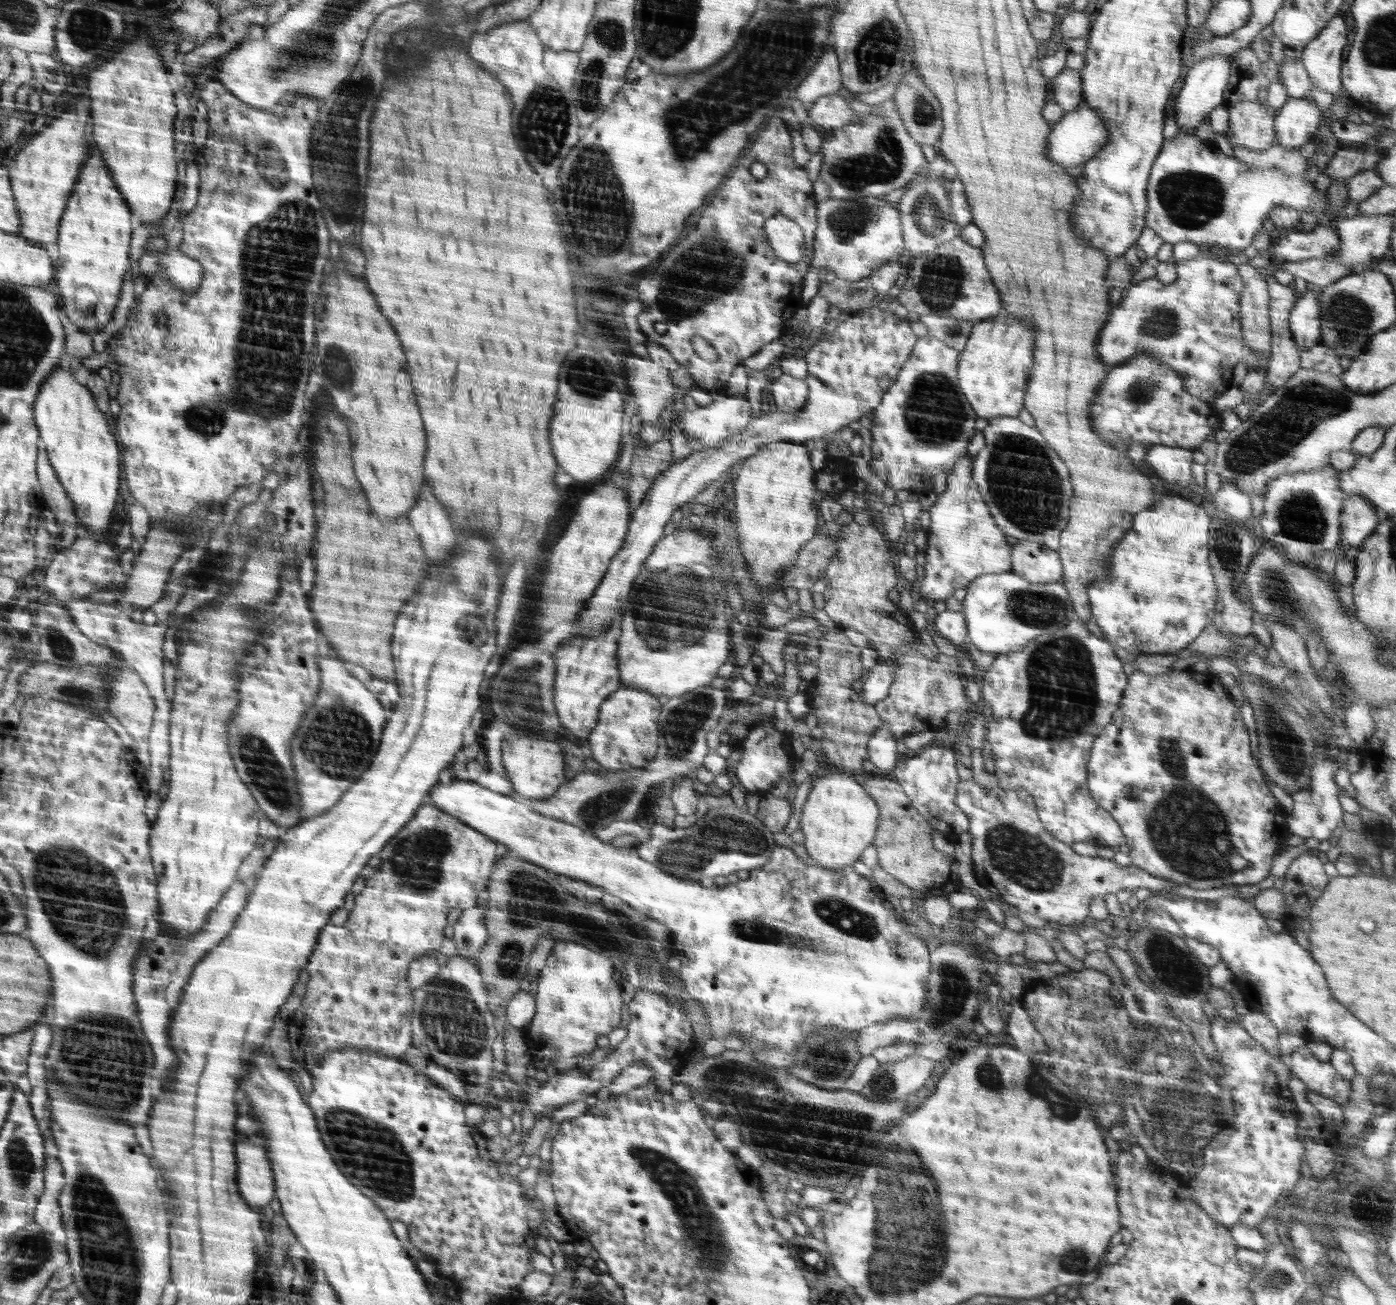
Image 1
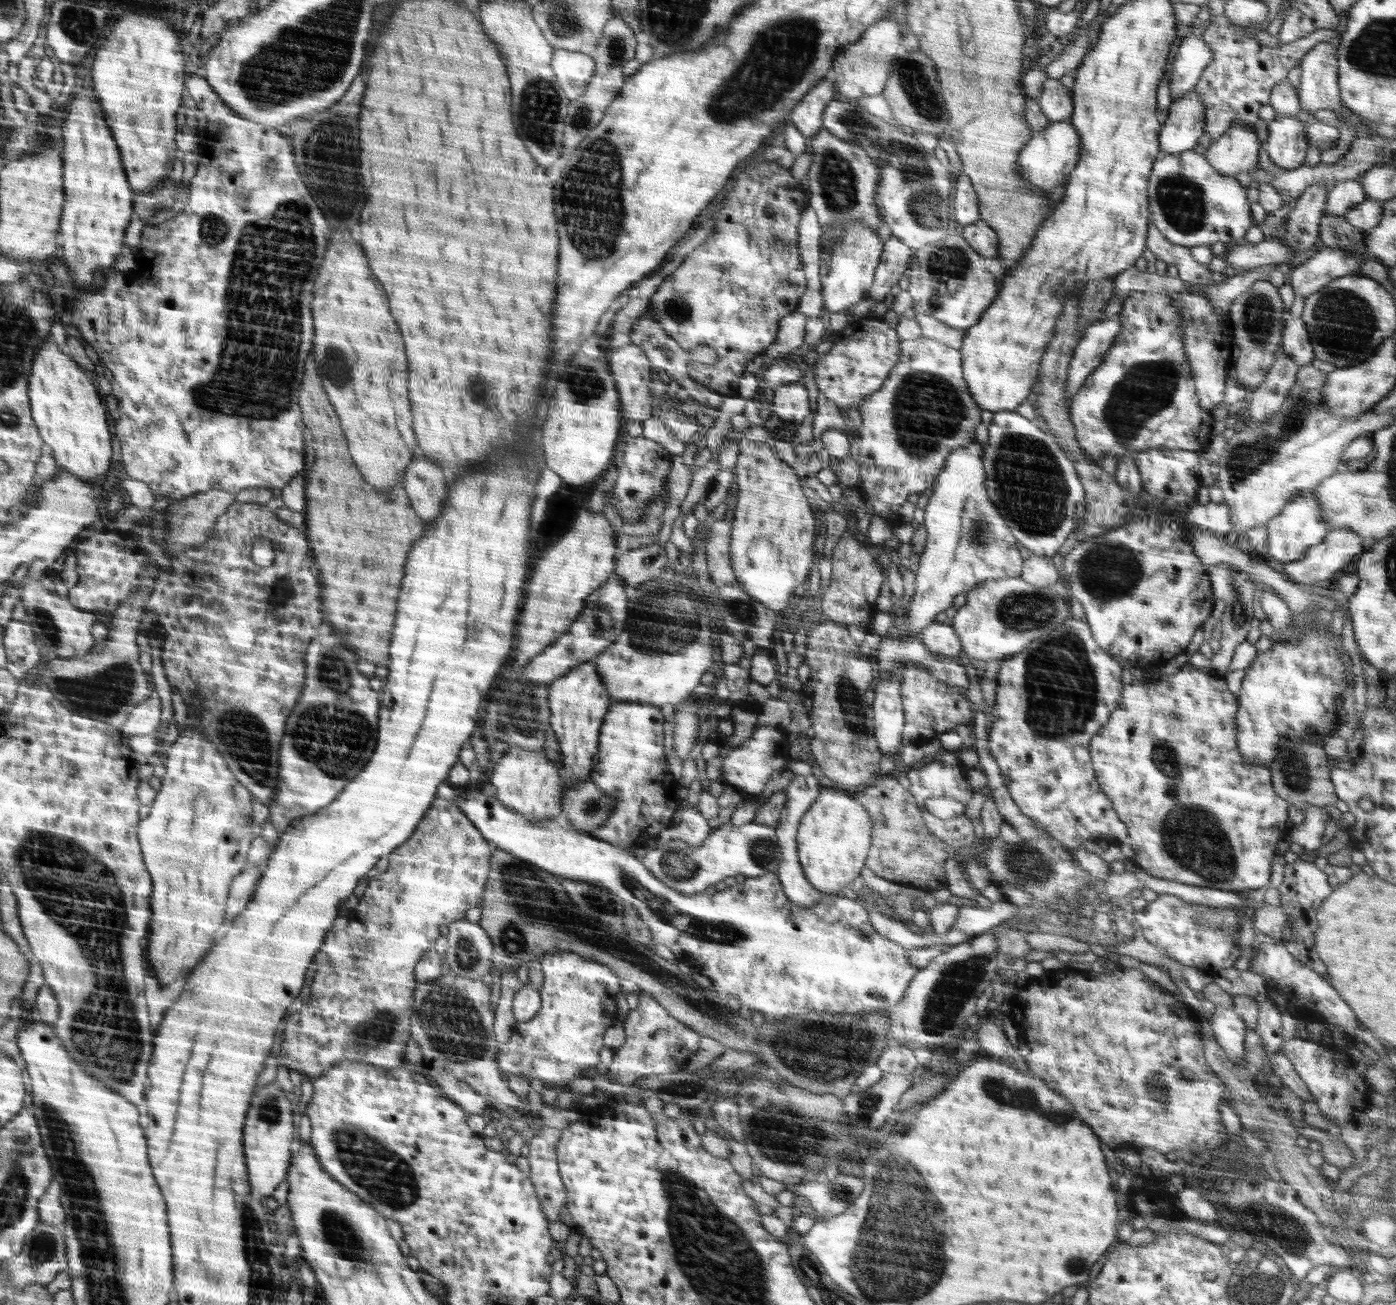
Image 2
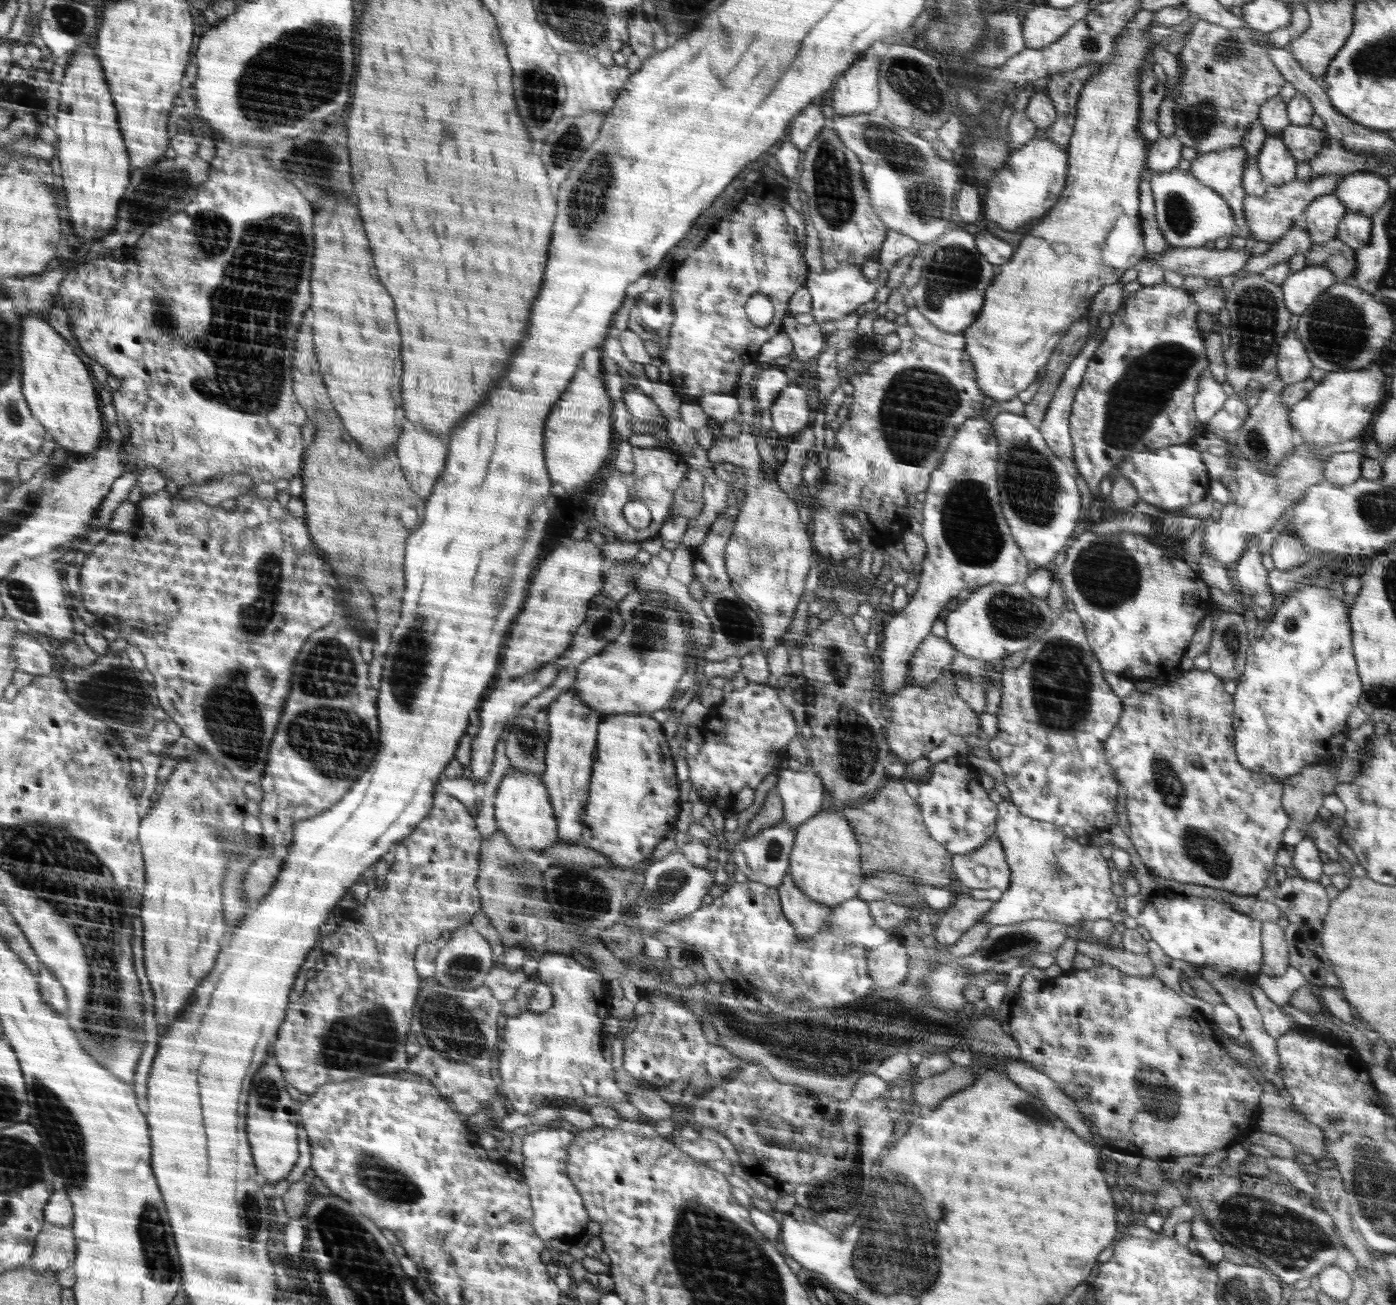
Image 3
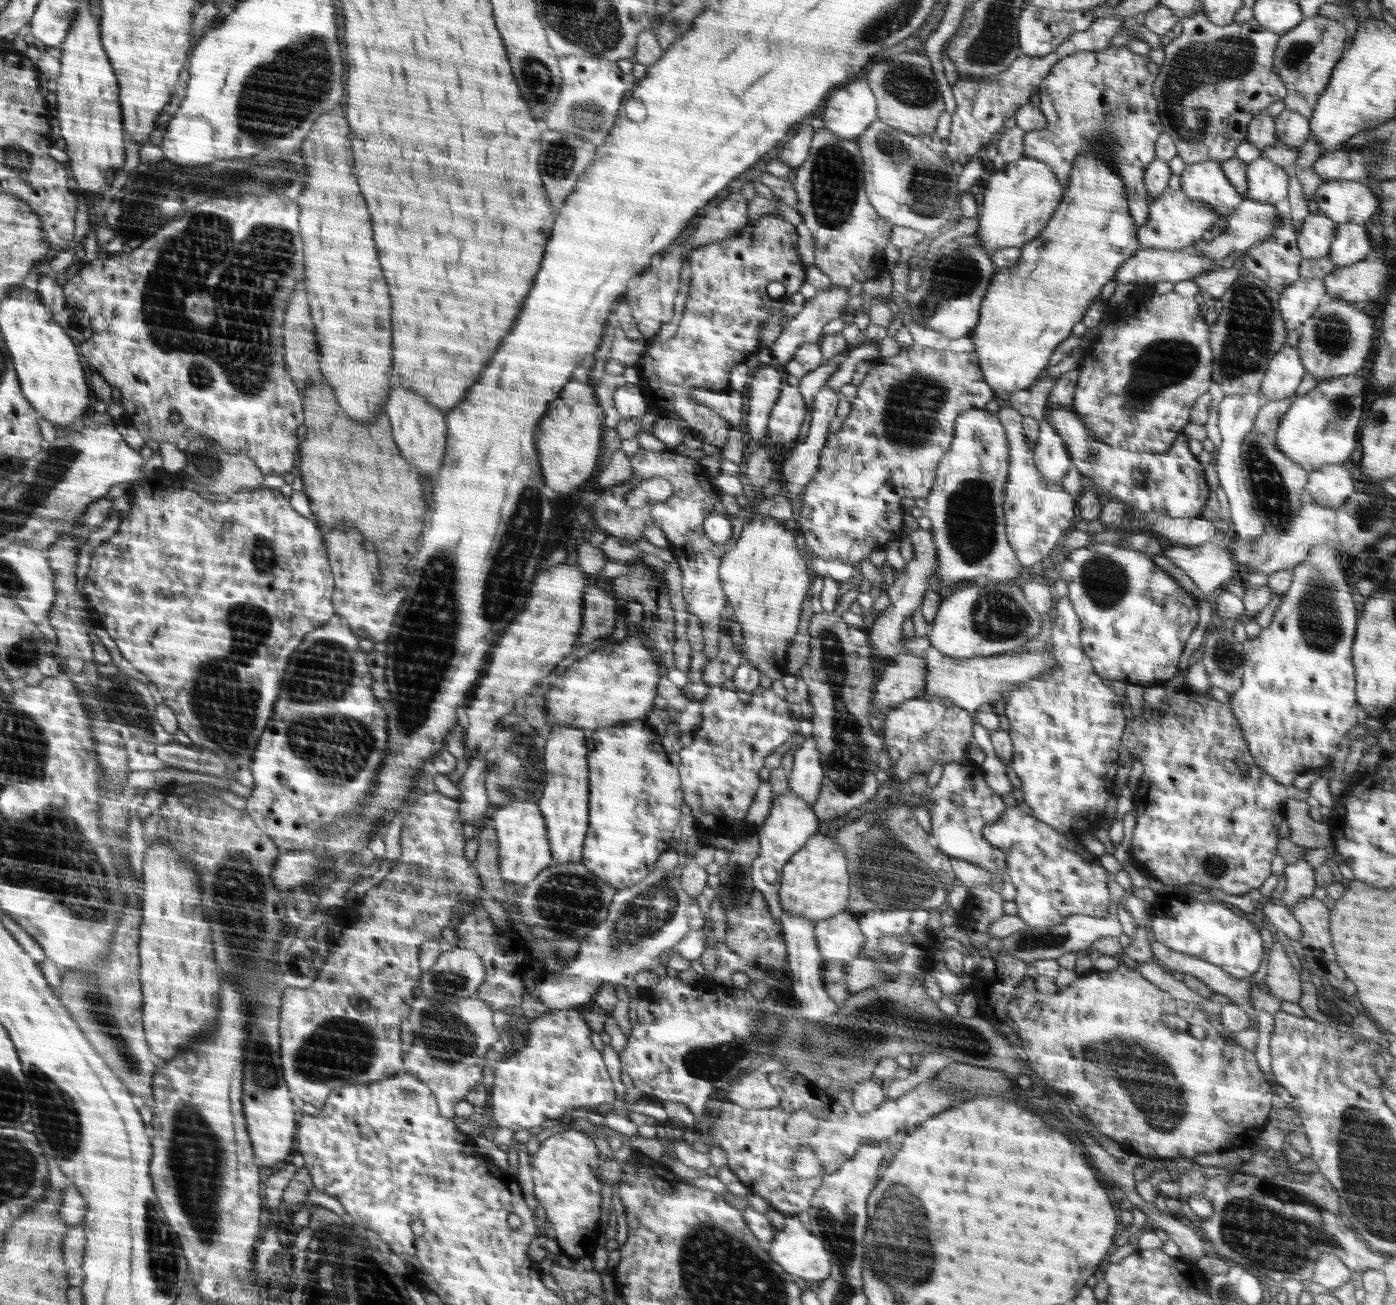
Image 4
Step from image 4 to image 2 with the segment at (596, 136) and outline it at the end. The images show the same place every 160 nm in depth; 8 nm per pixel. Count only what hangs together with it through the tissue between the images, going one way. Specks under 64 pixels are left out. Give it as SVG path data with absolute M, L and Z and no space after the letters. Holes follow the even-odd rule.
M564 49L553 53L552 67L569 100L577 100L587 92L587 84L597 70L591 55Z

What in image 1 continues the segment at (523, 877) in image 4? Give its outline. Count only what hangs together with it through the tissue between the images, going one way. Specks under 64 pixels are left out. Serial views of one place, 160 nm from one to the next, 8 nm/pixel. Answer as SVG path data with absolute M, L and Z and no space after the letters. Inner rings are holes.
M518 732L517 736L509 736L503 740L501 759L509 781L514 788L515 796L542 801L552 797L566 781L564 772L564 755L558 738L554 741L537 739L536 735Z

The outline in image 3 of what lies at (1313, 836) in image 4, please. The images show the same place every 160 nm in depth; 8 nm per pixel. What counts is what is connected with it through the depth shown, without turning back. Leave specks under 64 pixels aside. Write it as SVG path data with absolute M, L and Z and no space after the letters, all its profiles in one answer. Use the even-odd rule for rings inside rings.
M1330 762L1309 764L1298 774L1282 780L1282 807L1290 821L1302 827L1313 823L1323 810L1324 796L1334 795L1337 774L1328 770Z

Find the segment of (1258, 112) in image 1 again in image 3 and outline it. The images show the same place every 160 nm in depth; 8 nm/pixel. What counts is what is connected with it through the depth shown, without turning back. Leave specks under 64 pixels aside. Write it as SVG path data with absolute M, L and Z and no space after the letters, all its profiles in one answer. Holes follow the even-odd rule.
M1233 146L1198 155L1189 168L1194 178L1209 186L1229 204L1235 224L1241 232L1246 227L1242 200L1247 194L1242 186L1242 177L1248 157L1244 148Z

